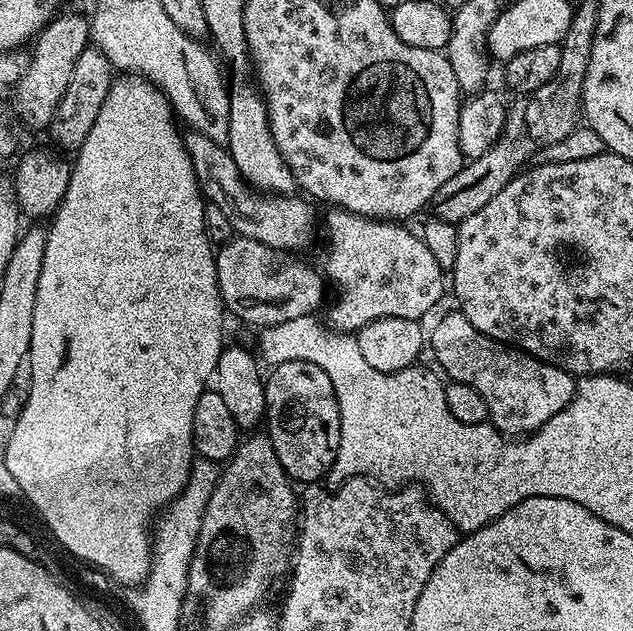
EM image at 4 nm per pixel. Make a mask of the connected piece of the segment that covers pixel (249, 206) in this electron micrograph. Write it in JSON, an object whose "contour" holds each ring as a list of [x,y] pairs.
{"contour":[[[195,131],[185,132],[183,138],[190,163],[194,163],[194,175],[205,202],[217,205],[222,215],[226,215],[232,224],[233,234],[258,239],[258,243],[266,243],[266,247],[289,251],[301,251],[311,243],[315,233],[317,236],[318,213],[316,217],[311,200],[303,196],[262,193],[253,189],[238,171],[238,163],[234,163],[225,146],[214,143],[214,139],[206,139],[206,135]]]}

